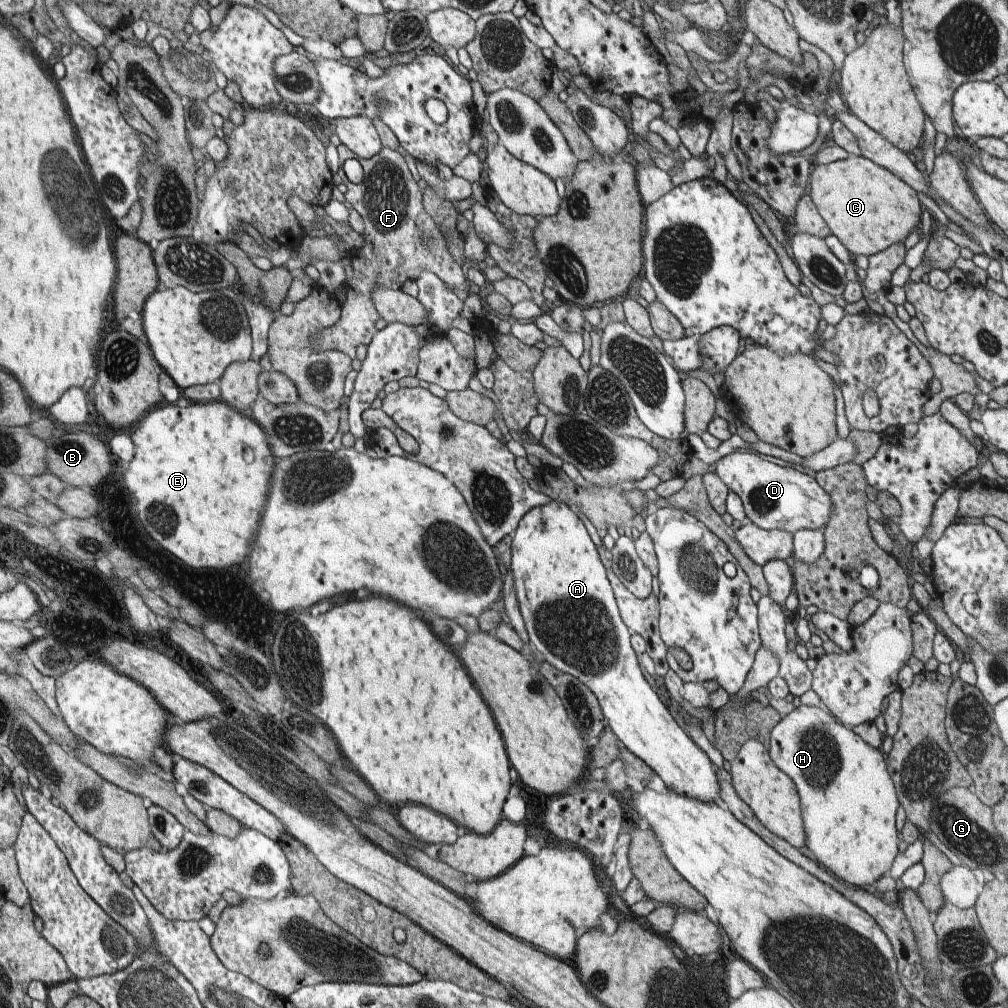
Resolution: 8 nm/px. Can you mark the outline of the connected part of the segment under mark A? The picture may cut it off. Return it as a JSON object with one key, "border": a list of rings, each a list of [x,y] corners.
{"border":[[[562,501],[531,508],[522,517],[513,534],[510,570],[514,573],[517,601],[529,642],[544,654],[547,663],[578,678],[598,697],[607,726],[614,731],[620,744],[646,762],[670,791],[703,803],[721,803],[717,767],[676,723],[642,673],[630,644],[632,633],[620,618],[612,585],[596,548],[584,521]]]}

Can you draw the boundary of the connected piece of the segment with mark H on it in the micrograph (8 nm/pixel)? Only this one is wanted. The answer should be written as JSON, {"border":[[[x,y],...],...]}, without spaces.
{"border":[[[820,706],[796,707],[771,730],[770,738],[770,758],[794,781],[799,792],[807,848],[816,855],[818,864],[832,871],[845,883],[870,888],[892,868],[900,853],[896,812],[901,804],[887,769],[884,751],[866,743]]]}

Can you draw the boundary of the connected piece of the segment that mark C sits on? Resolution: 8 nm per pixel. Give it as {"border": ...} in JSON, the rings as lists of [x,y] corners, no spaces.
{"border":[[[852,155],[830,164],[813,164],[808,194],[829,226],[831,234],[839,238],[854,256],[865,254],[869,257],[882,252],[893,244],[904,243],[912,231],[919,231],[920,214],[924,207],[918,199],[917,192],[887,168],[864,156]]]}

